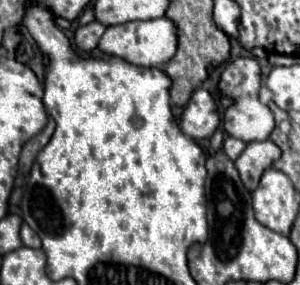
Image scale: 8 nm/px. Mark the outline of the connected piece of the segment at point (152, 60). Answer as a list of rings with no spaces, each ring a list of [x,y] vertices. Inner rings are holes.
[[[168,17],[150,19],[150,21],[130,21],[130,23],[124,23],[124,25],[112,25],[112,27],[106,27],[98,47],[104,53],[122,57],[124,61],[128,61],[132,65],[164,67],[168,63],[168,59],[172,59],[172,55],[178,49],[176,25]]]

